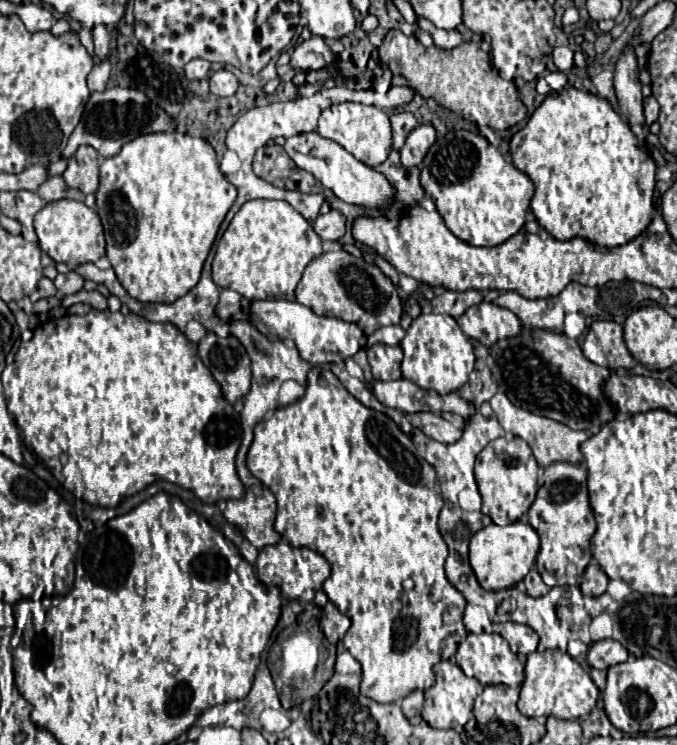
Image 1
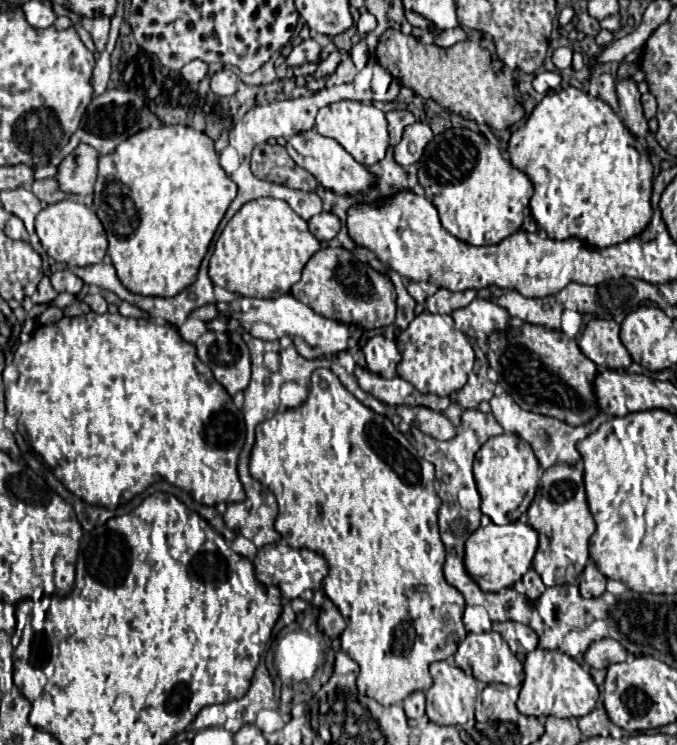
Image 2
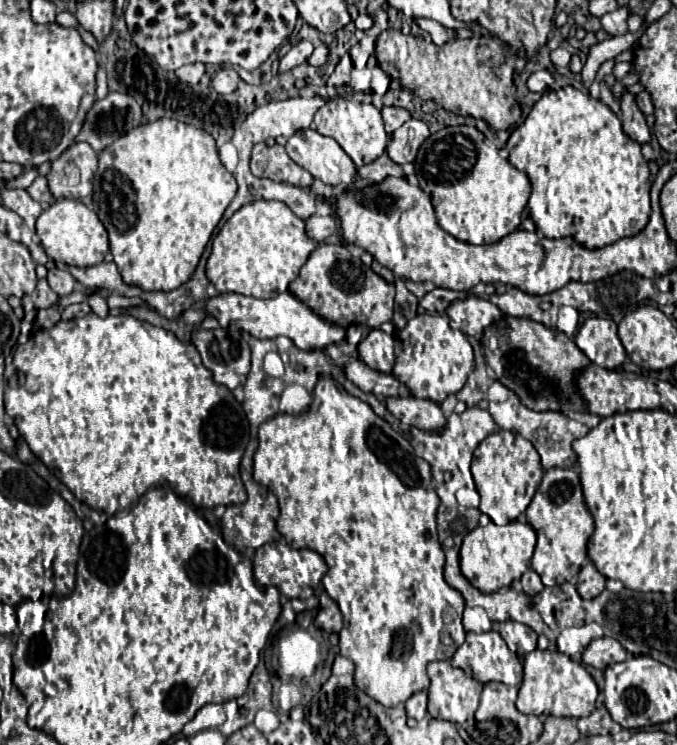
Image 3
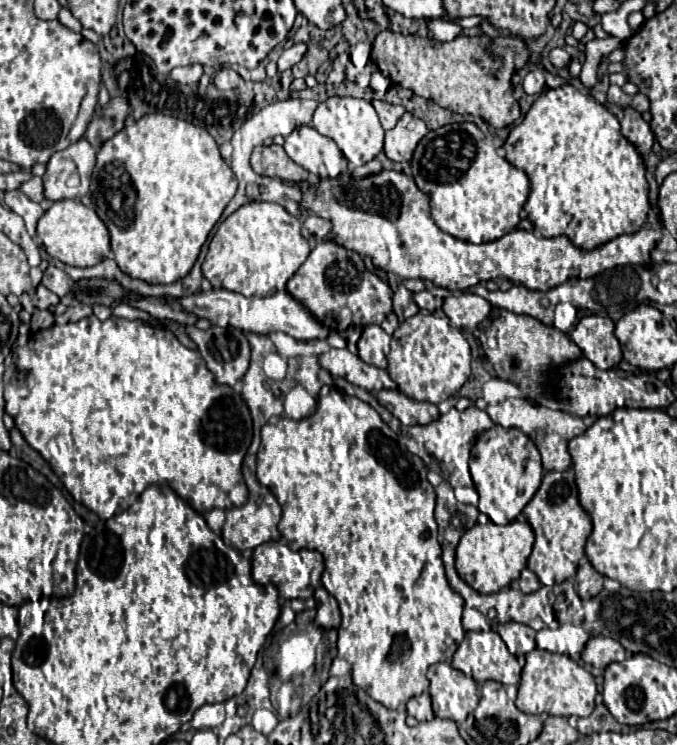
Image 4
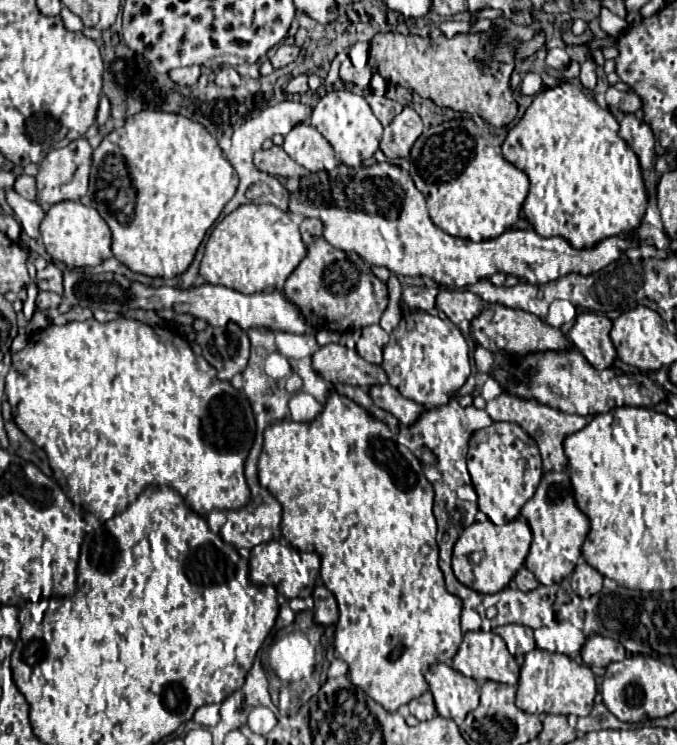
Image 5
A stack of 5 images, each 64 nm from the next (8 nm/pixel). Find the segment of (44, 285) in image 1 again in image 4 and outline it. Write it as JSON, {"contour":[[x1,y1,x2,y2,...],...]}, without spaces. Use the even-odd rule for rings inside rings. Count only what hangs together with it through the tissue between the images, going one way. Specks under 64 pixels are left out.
{"contour":[[42,284,38,286,38,290,36,290,36,294,34,294,34,306,36,306,36,308,46,308,46,310,50,310,50,308,54,308,58,302,60,302,60,298,58,298,54,292,50,292,50,290,44,288]]}

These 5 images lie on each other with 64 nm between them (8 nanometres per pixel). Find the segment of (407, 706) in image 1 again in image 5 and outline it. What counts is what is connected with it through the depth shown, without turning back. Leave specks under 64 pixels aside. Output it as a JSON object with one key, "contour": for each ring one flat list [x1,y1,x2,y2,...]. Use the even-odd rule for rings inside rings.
{"contour":[[424,692,422,696,414,698,410,704,410,712,418,718,418,720,430,720,436,716,436,706,432,700,432,692]]}

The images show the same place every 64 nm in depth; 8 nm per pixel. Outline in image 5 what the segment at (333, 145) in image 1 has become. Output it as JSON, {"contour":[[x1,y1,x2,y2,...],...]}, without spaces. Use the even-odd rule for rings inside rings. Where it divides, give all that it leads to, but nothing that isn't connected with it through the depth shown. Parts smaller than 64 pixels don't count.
{"contour":[[296,124,286,136,282,144,284,152,304,166,310,172,318,170,332,170,336,166,334,150,328,144,328,140,312,126]]}

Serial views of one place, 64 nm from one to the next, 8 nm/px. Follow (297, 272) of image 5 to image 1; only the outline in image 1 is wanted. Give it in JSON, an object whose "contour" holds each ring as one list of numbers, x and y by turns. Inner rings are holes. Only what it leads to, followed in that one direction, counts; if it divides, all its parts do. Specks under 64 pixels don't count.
{"contour":[[346,250,322,252,314,258,296,286,296,300,312,308,318,316,334,316,352,324,358,324,362,332,374,334,378,328,400,322,400,296,388,276,376,264,368,264,362,258,352,256]]}

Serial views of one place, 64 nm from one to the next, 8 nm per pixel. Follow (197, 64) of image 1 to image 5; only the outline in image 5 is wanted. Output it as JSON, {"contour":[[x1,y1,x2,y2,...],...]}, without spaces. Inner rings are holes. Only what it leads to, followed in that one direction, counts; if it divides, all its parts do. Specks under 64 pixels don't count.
{"contour":[[186,66,186,68,174,68,168,72,170,78,176,82,176,84,182,84,182,86,192,86,198,82,200,78,200,66]]}

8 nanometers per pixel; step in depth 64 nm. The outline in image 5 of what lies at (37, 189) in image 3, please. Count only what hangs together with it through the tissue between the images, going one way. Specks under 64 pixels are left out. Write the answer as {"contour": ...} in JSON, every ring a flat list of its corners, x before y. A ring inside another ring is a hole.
{"contour":[[20,174,20,176,16,178,16,182,14,182,14,190,16,190,20,196,28,198,28,200,34,200,34,198,36,198,36,182,34,182,32,176]]}

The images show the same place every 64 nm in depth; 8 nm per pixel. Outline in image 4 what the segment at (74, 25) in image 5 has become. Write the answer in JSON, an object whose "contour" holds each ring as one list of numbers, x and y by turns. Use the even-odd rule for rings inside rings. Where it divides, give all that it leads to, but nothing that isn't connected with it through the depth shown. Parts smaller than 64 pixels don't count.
{"contour":[[62,8,62,10,60,10,58,20,60,20,66,28,70,28,70,30,74,30,74,32,80,32,80,30,82,30,82,24,80,24,72,14,70,14,68,8]]}

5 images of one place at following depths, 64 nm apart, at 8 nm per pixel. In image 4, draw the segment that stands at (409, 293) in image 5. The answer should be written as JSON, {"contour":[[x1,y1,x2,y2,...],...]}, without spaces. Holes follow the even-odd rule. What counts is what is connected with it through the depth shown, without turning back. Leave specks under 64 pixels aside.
{"contour":[[434,286,432,290,422,290,422,292,414,292,412,300,418,304,420,310,428,310,428,312,438,312,442,308,442,302,446,296,450,296,452,292,448,292,446,288,438,288]]}

